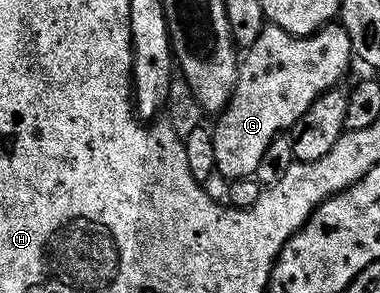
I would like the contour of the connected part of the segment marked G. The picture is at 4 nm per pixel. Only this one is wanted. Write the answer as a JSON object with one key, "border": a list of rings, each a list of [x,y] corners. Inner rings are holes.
{"border":[[[267,25],[263,33],[259,33],[259,41],[251,45],[244,52],[239,63],[237,73],[237,88],[231,97],[229,106],[220,112],[217,128],[212,128],[216,170],[226,181],[247,179],[256,176],[259,161],[263,161],[263,153],[271,145],[271,141],[282,138],[286,133],[292,132],[295,124],[301,120],[303,113],[334,89],[342,86],[349,66],[355,63],[351,37],[347,29],[341,25],[322,27],[314,35],[292,35],[281,27]]]}

